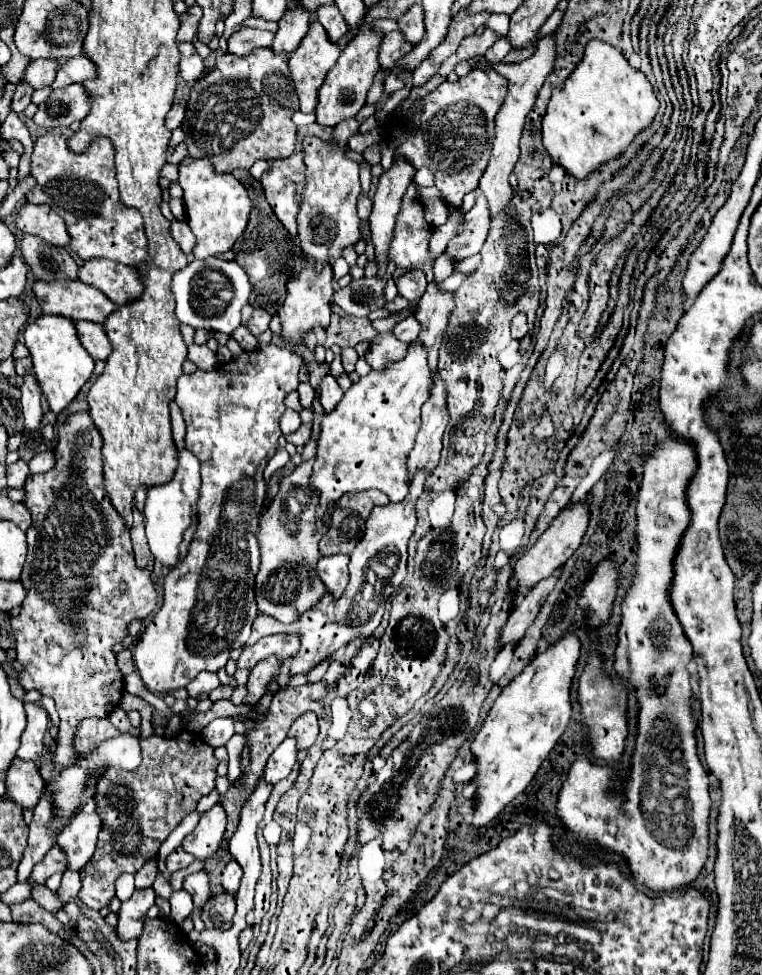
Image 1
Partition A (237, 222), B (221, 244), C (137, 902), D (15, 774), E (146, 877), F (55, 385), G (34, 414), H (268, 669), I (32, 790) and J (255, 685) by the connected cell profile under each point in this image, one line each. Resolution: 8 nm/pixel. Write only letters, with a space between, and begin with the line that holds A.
A B
C
D I
E
F
G
H J

